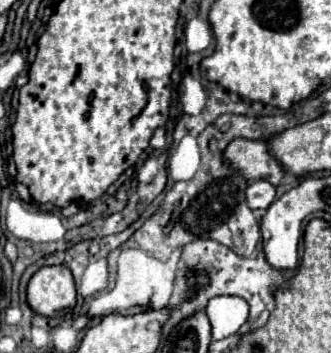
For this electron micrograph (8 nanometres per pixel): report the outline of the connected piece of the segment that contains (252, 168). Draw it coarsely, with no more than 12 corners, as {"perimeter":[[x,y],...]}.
{"perimeter":[[237,138],[225,160],[247,180],[279,186],[287,170],[265,140]]}

